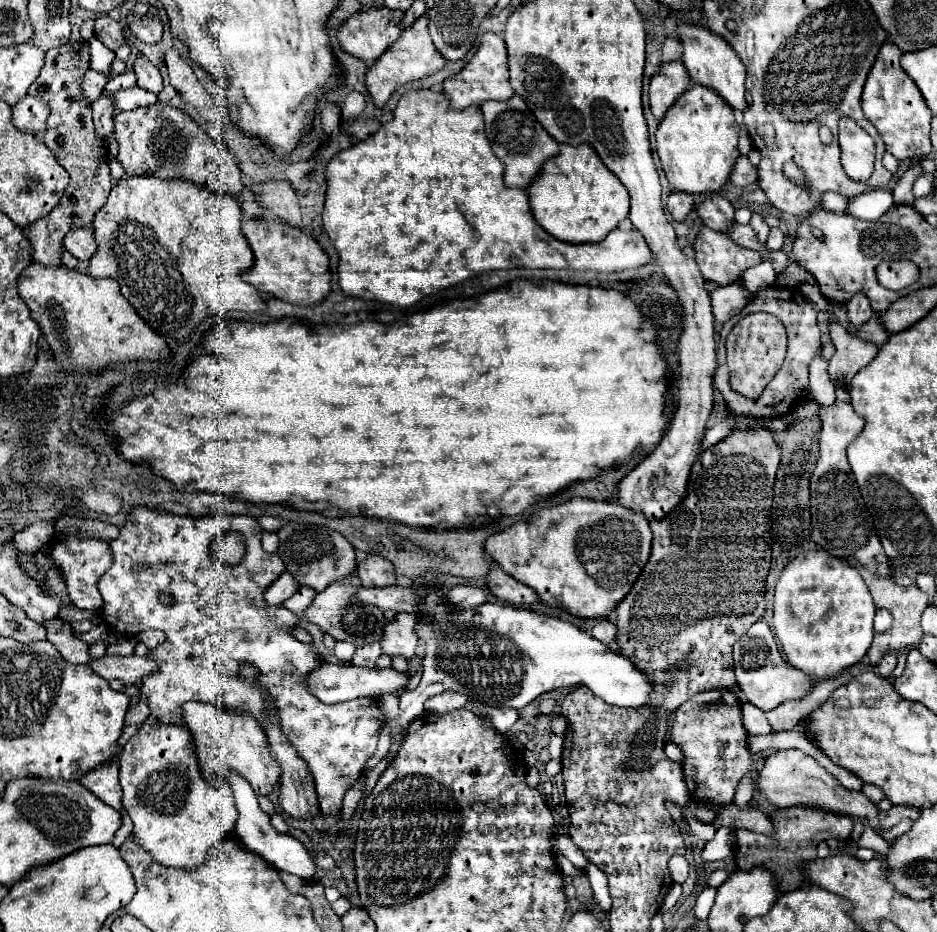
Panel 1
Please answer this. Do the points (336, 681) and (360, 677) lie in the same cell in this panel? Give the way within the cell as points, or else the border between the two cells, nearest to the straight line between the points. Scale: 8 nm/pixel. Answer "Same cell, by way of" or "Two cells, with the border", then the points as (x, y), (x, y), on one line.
Same cell, by way of (359, 670)

